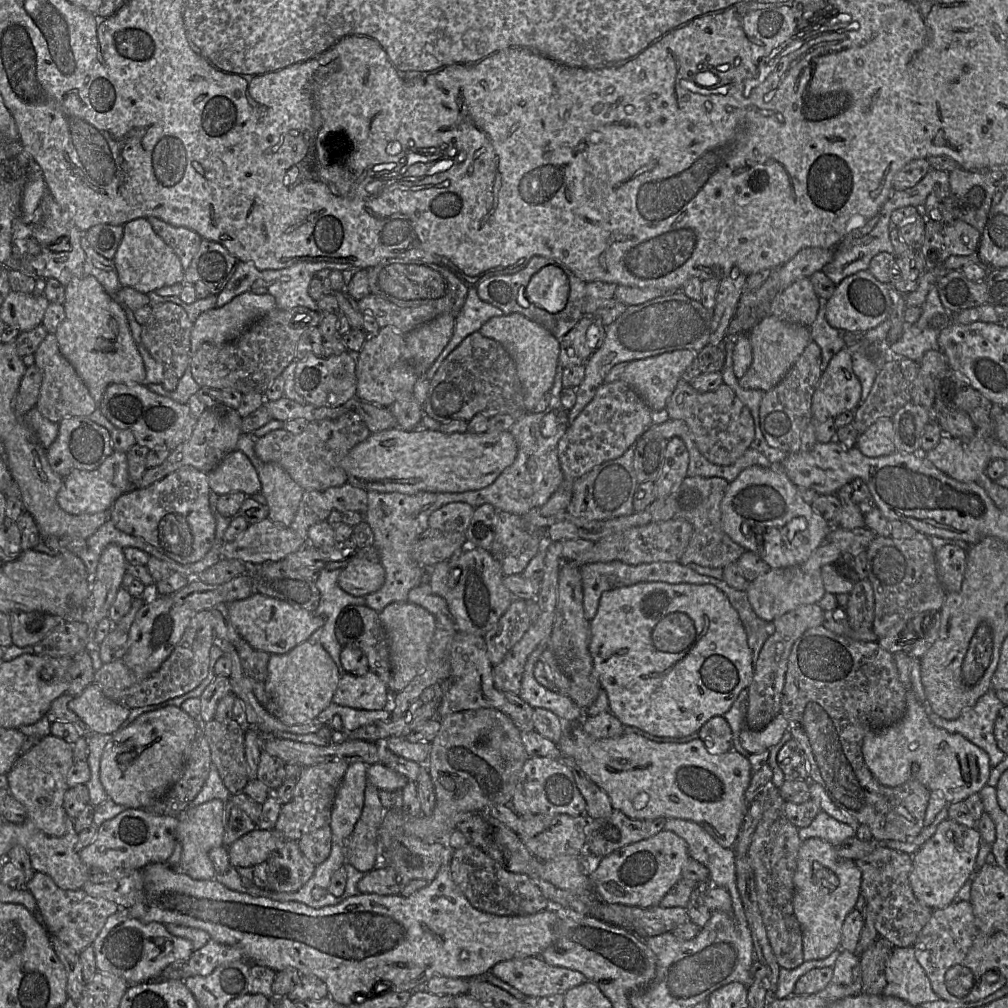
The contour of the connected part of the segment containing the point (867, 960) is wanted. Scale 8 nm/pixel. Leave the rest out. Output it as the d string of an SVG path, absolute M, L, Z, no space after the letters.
M881 937L860 955L862 973L862 992L869 995L881 995L887 985L886 963L894 947Z

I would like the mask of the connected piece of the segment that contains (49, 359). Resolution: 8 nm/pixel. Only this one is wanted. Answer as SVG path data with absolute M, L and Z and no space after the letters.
M48 333L34 353L34 364L41 370L43 380L35 407L52 422L66 417L89 417L97 408L88 387L73 366L61 354L55 333Z

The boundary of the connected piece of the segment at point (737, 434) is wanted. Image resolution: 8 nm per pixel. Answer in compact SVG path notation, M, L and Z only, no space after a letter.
M680 379L666 404L670 419L684 421L689 427L700 453L716 465L734 463L751 446L755 426L748 407L733 389L722 383L717 389L701 393Z

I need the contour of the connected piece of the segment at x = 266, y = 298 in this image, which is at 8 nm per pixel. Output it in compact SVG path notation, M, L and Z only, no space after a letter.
M243 292L234 297L222 307L215 307L201 313L193 323L190 341L190 354L194 354L201 344L209 342L212 344L223 344L238 338L252 323L277 309L276 300L270 294L255 294Z

